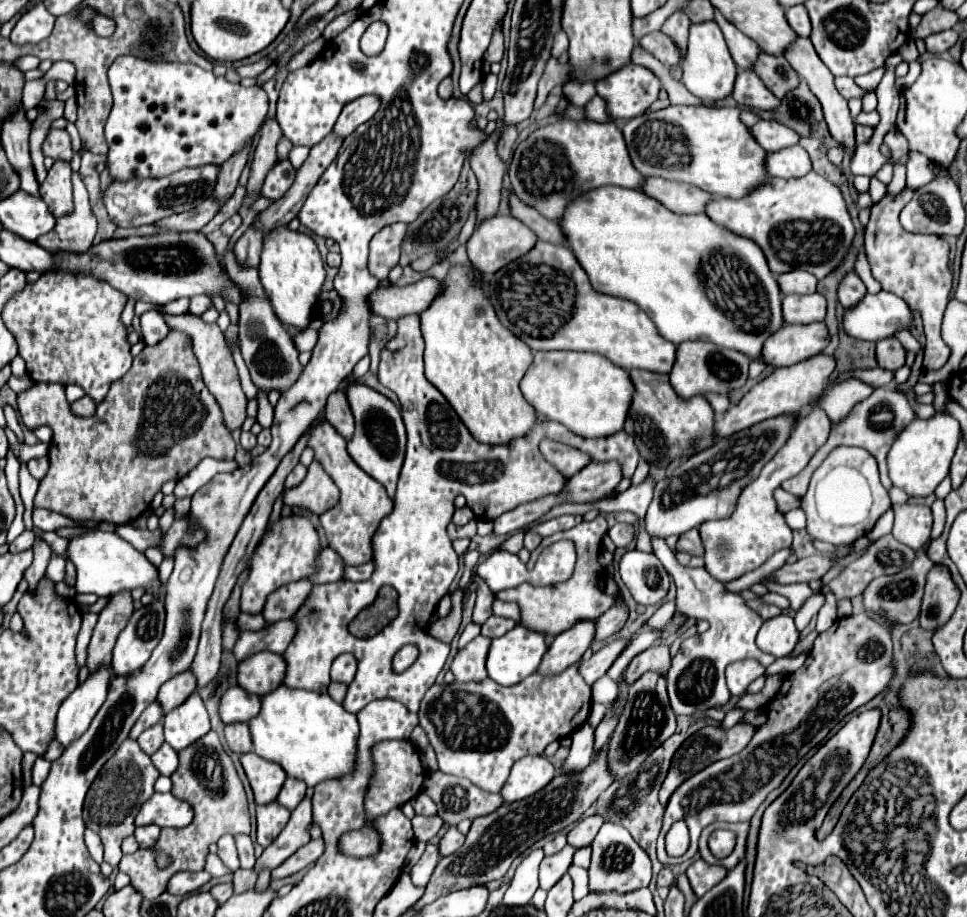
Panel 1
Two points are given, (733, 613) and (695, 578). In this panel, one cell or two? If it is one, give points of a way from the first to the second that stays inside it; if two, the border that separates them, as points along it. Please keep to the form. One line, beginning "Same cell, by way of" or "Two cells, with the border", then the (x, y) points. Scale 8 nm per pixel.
Same cell, by way of (711, 599)

